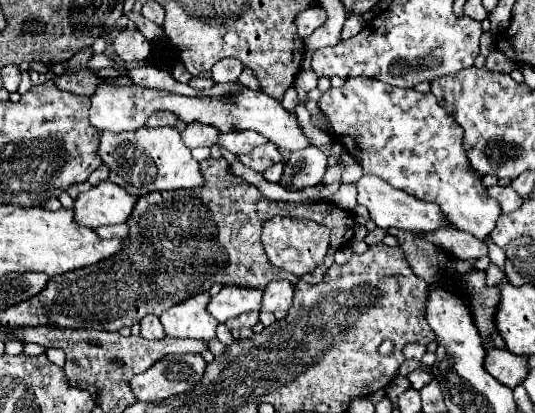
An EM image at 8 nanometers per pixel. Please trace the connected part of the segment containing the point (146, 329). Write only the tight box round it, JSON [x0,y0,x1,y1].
[140,315,166,339]

